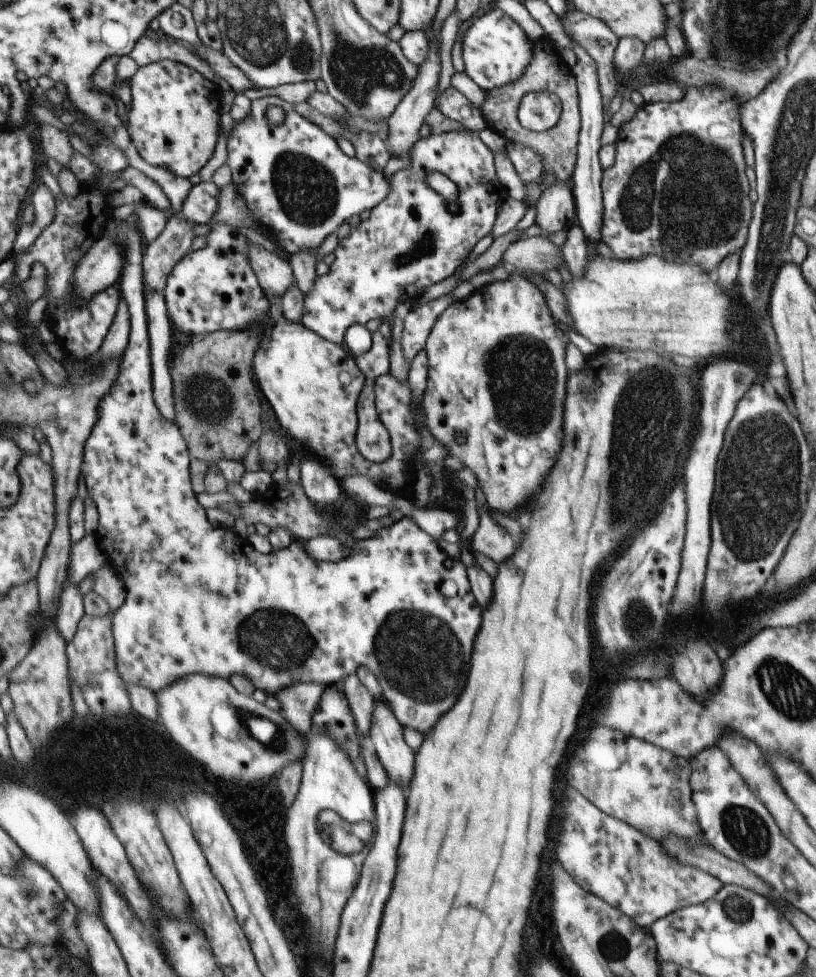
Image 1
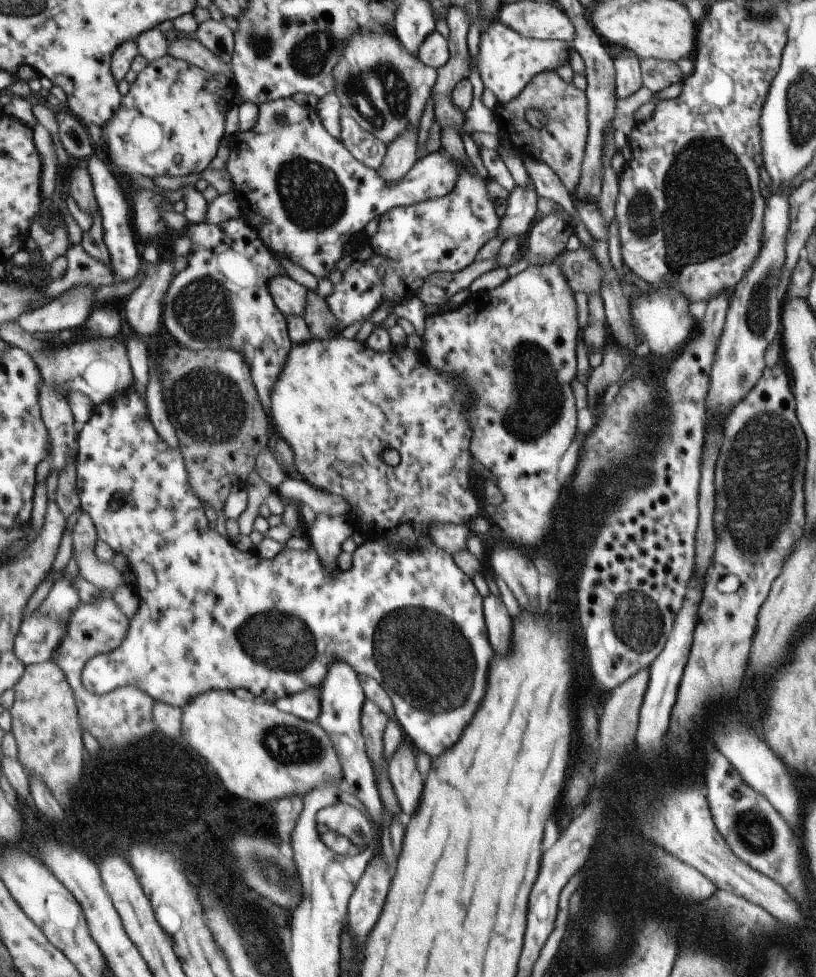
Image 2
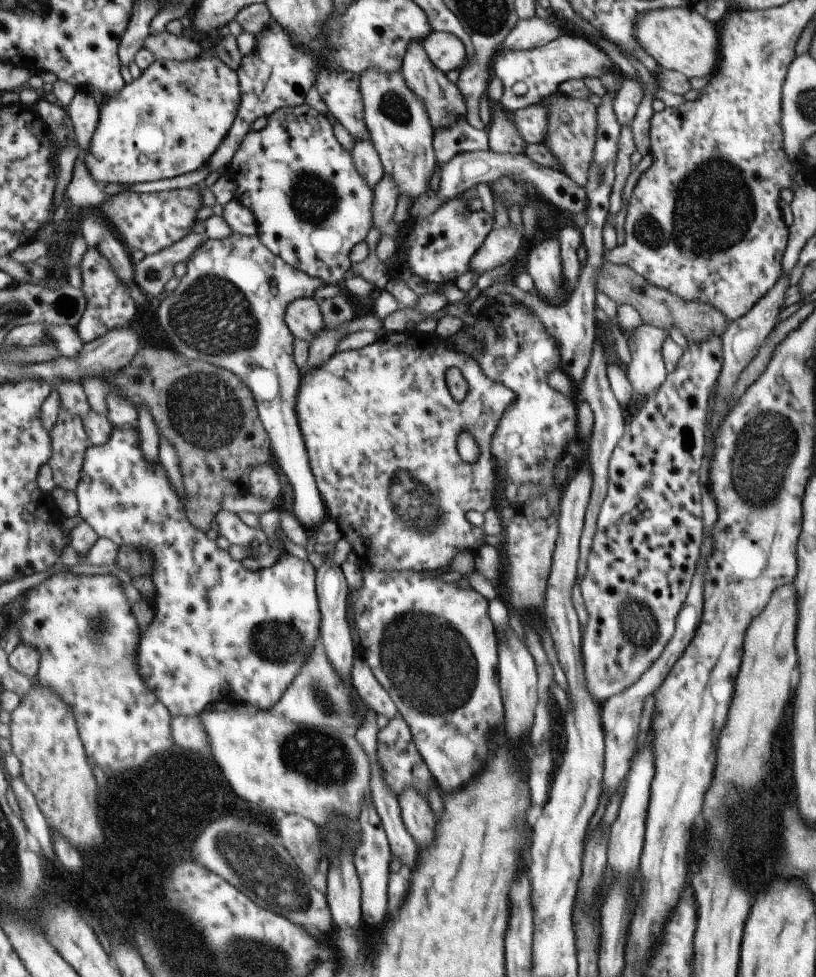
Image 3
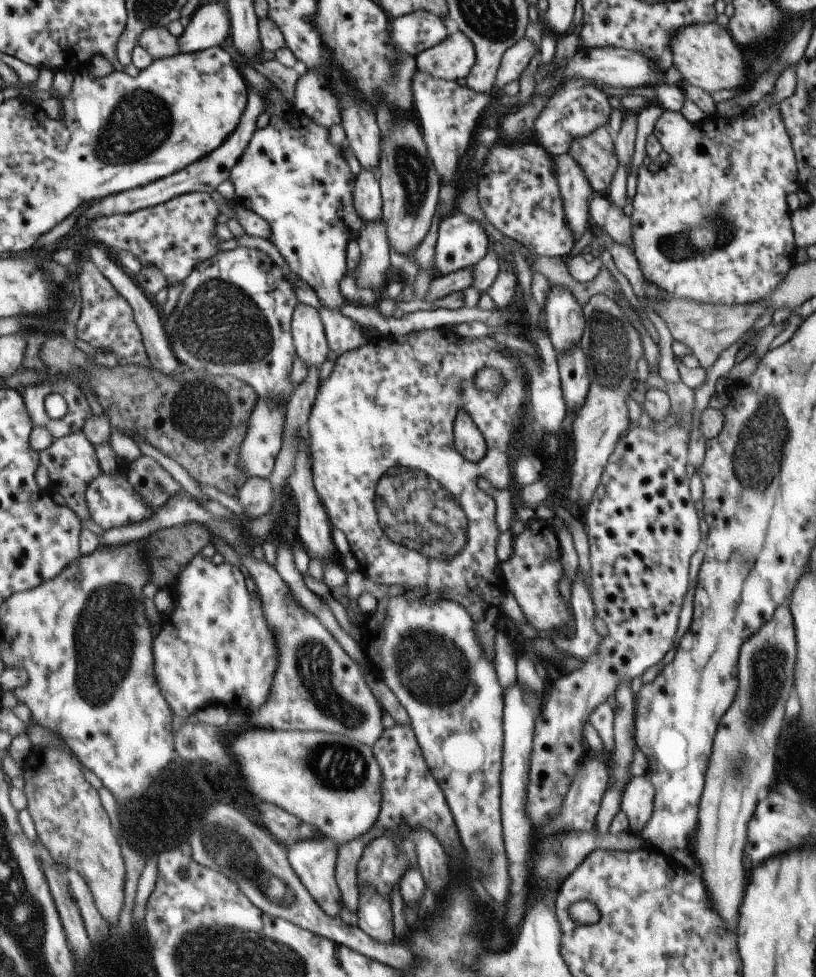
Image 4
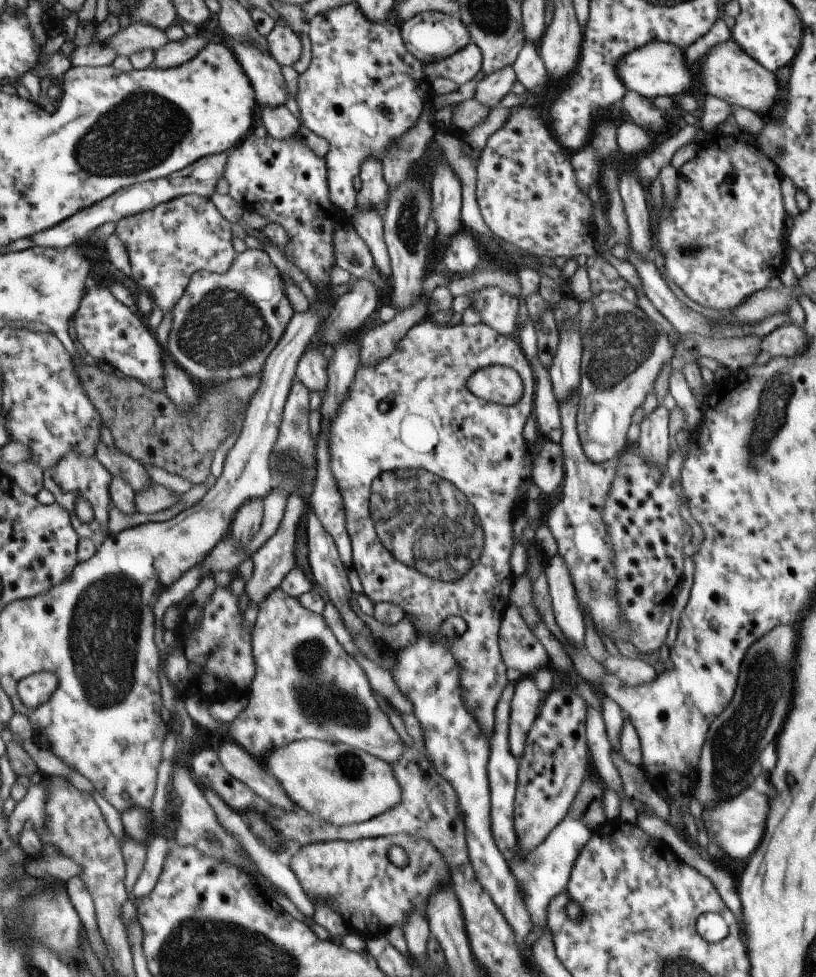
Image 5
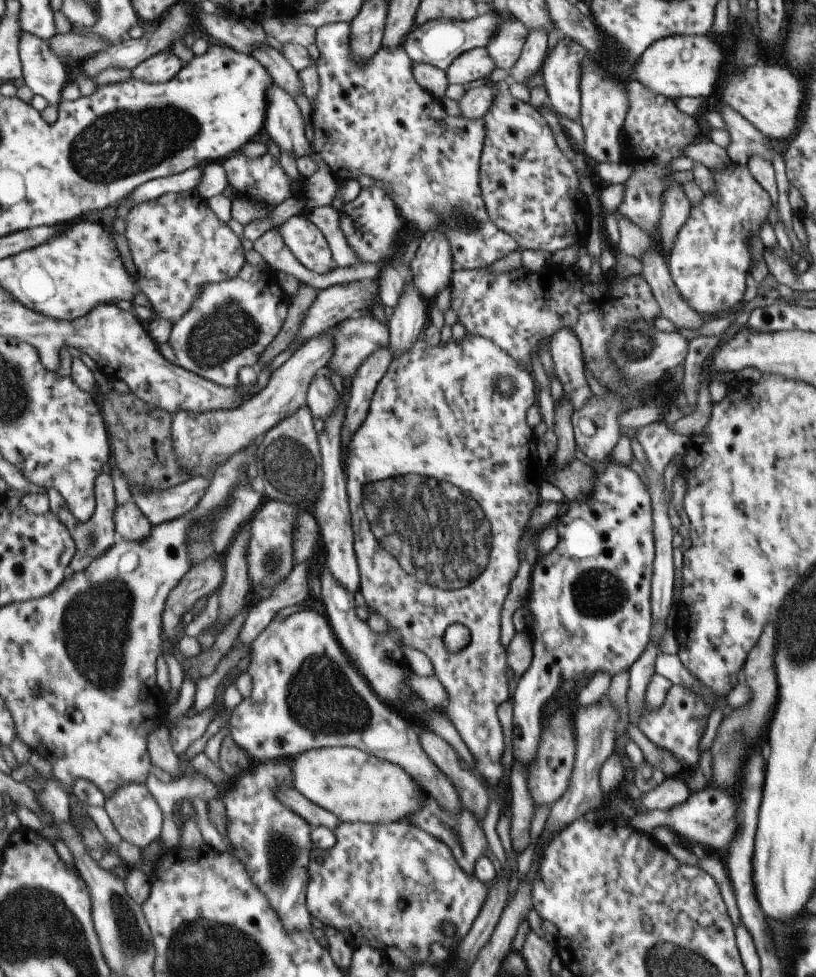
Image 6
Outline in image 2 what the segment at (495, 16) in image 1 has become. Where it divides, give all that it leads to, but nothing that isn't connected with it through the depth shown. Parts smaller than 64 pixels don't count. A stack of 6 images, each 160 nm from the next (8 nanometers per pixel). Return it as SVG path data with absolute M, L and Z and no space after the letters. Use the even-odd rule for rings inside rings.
M495 19L483 28L479 37L479 76L485 89L490 90L498 103L508 104L532 80L536 74L555 71L568 63L572 42L562 40L530 39L517 34Z

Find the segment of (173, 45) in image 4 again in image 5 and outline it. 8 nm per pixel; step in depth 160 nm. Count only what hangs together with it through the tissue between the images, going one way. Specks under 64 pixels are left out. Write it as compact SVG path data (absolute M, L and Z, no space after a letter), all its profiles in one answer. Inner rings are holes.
M133 23L119 29L101 44L111 47L111 50L116 55L127 56L132 52L145 49L151 49L155 52L167 41L166 34L161 29L145 24Z

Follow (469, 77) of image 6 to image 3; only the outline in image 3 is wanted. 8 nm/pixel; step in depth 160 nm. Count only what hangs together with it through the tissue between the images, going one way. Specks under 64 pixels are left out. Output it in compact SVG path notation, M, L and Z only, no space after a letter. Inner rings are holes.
M431 30L420 43L432 65L443 74L460 70L467 61L468 46L464 38L454 34Z

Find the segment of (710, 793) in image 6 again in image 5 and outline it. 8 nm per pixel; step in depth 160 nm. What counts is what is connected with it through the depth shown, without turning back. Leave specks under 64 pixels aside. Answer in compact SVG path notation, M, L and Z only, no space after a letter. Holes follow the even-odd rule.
M745 788L737 794L735 800L731 798L721 802L719 806L703 810L701 822L705 826L709 840L713 840L727 856L731 856L731 860L745 860L761 840L765 814L767 814L767 798L763 794L753 792L751 788Z

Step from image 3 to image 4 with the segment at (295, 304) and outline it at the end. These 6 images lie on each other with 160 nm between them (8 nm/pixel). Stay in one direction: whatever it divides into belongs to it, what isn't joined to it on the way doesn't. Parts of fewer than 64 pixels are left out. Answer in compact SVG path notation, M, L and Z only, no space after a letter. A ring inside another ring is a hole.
M297 303L290 320L294 354L306 369L319 369L329 350L318 310Z

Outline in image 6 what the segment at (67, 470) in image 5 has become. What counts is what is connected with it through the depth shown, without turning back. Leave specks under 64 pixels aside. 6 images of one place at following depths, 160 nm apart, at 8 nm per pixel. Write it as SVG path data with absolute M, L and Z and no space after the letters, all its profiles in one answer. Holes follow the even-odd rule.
M106 472L100 474L95 482L95 509L91 516L85 521L78 521L72 512L67 508L65 498L57 489L47 490L50 506L49 512L56 514L61 522L65 523L72 541L75 543L76 550L82 550L88 554L92 560L100 557L111 545L115 542L115 529L114 529L114 508L116 507L113 499L113 481Z

